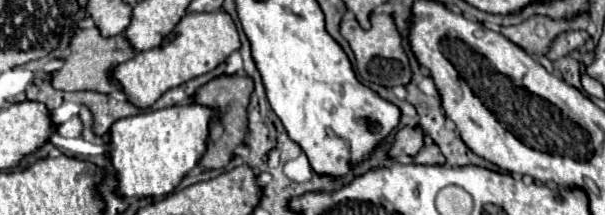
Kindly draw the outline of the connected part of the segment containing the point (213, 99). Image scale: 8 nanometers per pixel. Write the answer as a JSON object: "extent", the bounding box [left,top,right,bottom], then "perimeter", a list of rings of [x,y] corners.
{"extent":[195,75,253,169],"perimeter":[[[223,75],[217,77],[213,81],[209,81],[207,85],[203,85],[197,93],[195,93],[195,101],[207,107],[217,107],[219,109],[219,119],[215,123],[211,123],[211,131],[209,131],[209,143],[207,143],[207,153],[201,159],[201,165],[205,169],[221,169],[225,165],[229,165],[229,161],[235,157],[235,149],[245,143],[247,139],[247,131],[249,131],[249,123],[247,123],[247,103],[253,91],[253,79],[249,75]]]}

